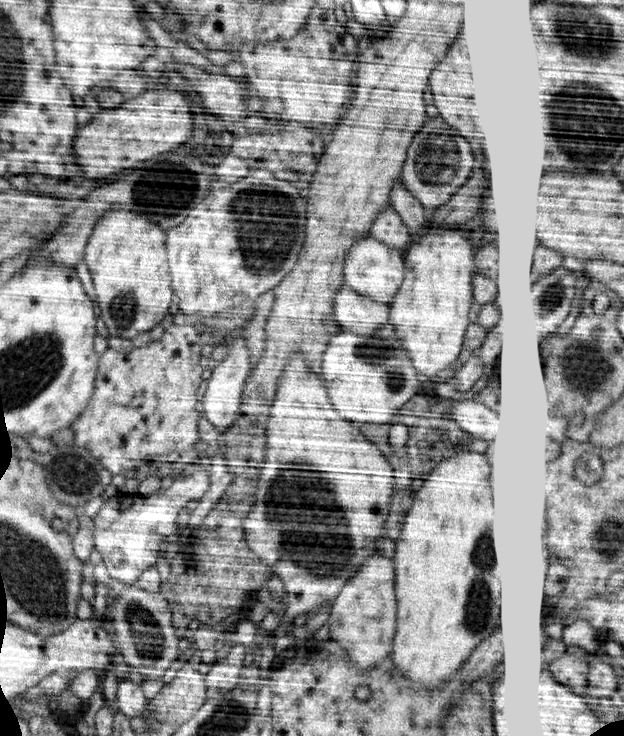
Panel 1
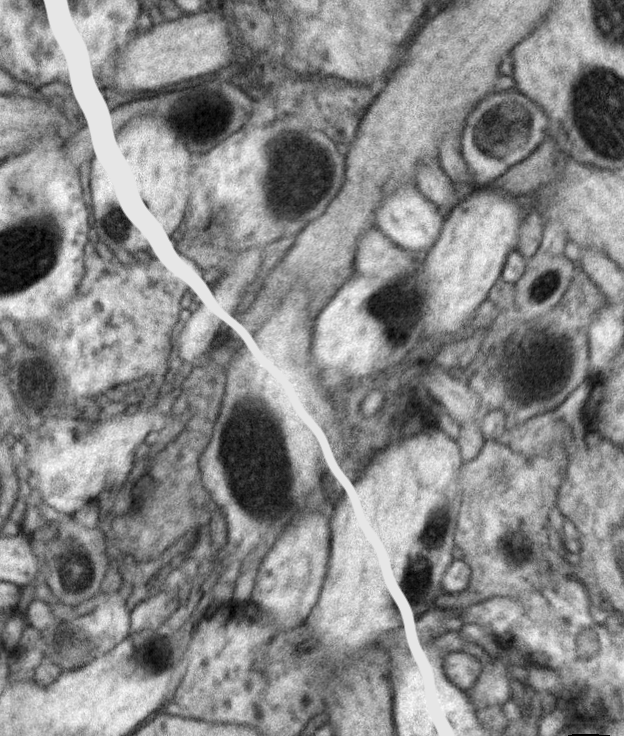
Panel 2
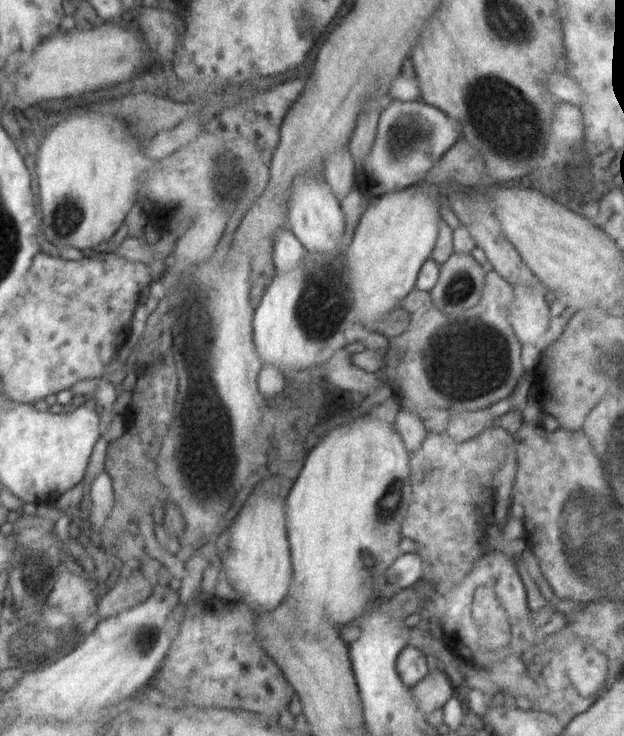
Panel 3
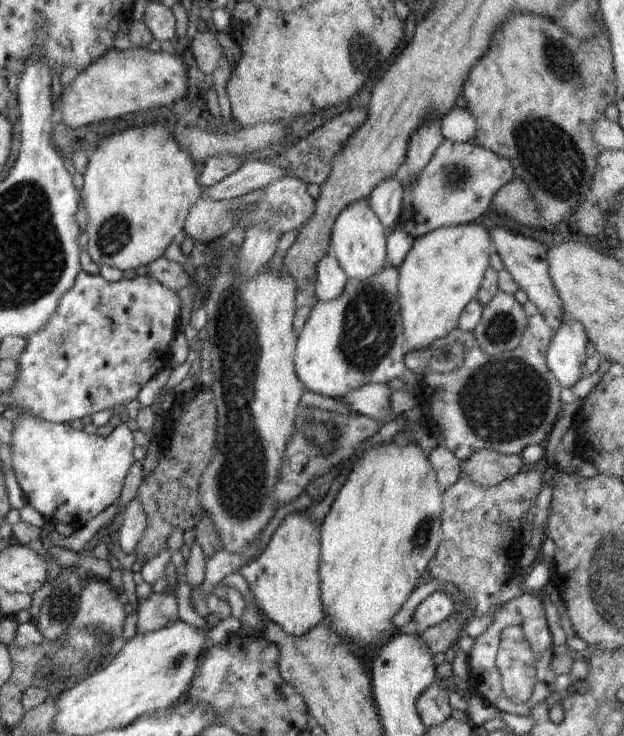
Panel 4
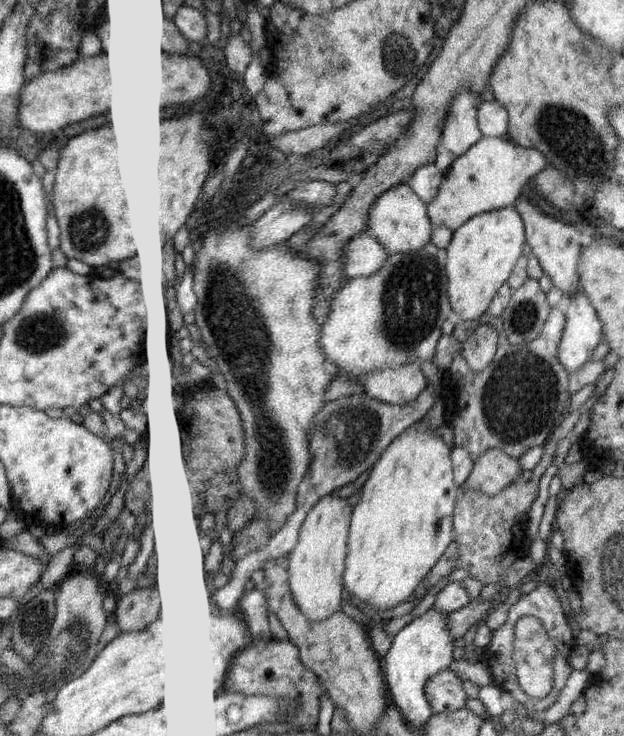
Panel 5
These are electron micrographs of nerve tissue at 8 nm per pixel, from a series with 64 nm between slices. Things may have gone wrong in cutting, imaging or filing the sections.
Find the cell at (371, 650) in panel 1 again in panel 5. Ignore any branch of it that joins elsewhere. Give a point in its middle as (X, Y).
(316, 566)

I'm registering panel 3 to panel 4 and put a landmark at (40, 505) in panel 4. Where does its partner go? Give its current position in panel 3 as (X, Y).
(8, 487)

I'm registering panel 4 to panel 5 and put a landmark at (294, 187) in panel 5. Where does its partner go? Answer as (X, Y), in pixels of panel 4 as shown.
(274, 190)

